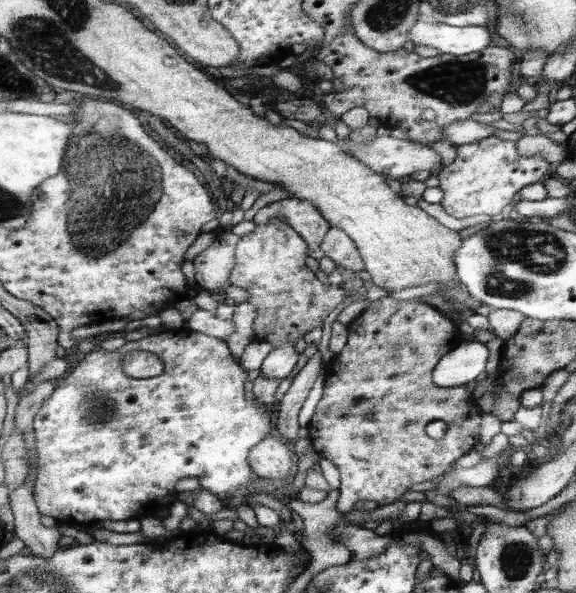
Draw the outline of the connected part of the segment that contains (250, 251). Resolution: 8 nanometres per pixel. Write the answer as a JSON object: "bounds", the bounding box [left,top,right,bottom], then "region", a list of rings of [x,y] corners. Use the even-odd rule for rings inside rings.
{"bounds":[229,218,348,348],"region":[[[274,218],[255,226],[252,233],[242,236],[237,243],[235,266],[229,282],[246,289],[251,295],[246,302],[258,310],[254,337],[262,337],[266,331],[266,340],[258,341],[270,342],[274,348],[290,342],[296,343],[297,339],[304,337],[320,323],[326,327],[326,321],[330,318],[326,313],[336,309],[348,295],[340,285],[324,287],[322,281],[318,281],[304,265],[309,248],[304,240],[289,223]]]}

